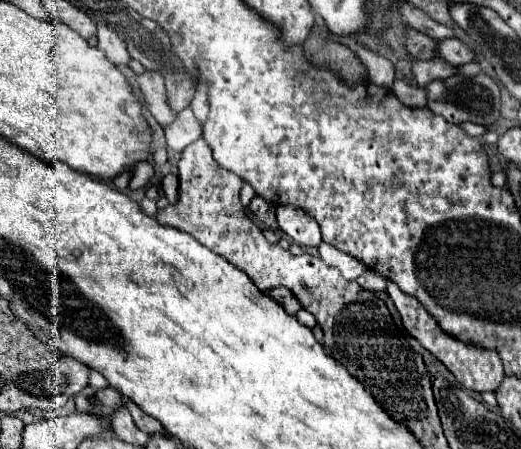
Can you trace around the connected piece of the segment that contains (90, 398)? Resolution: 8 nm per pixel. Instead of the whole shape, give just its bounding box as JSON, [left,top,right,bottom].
[75,386,121,416]

